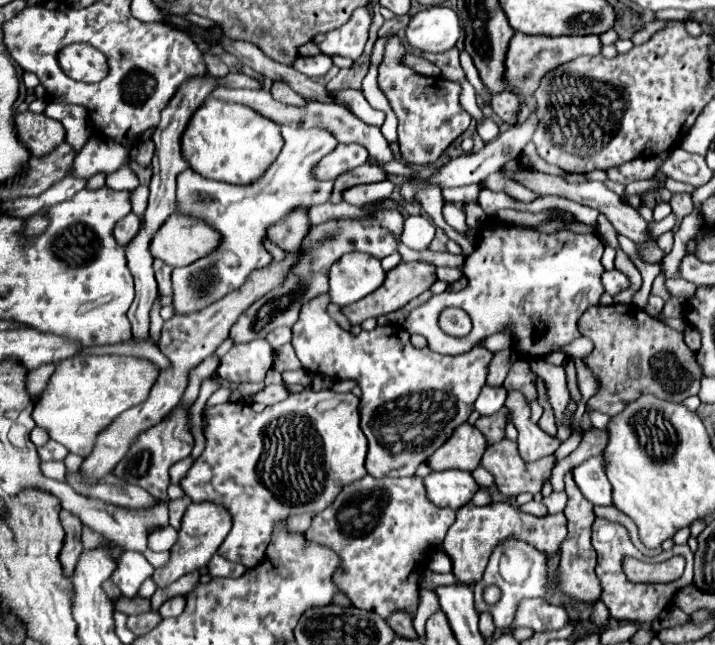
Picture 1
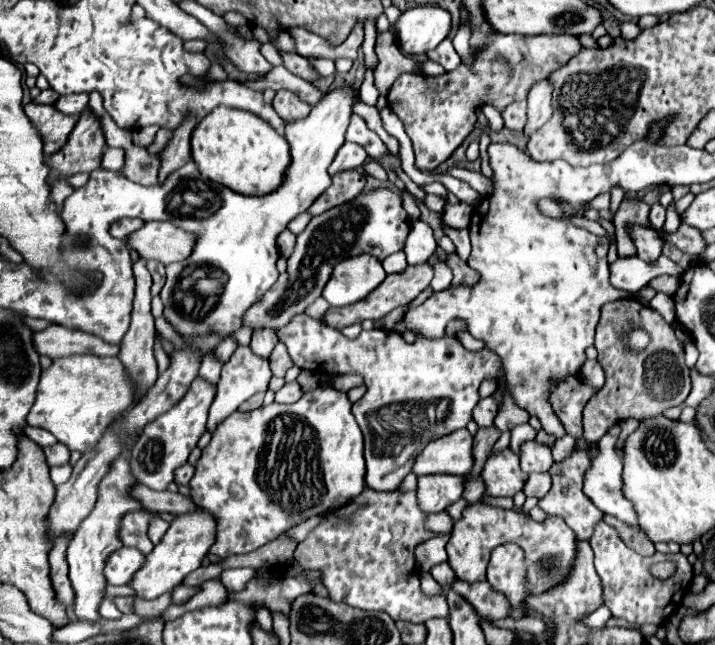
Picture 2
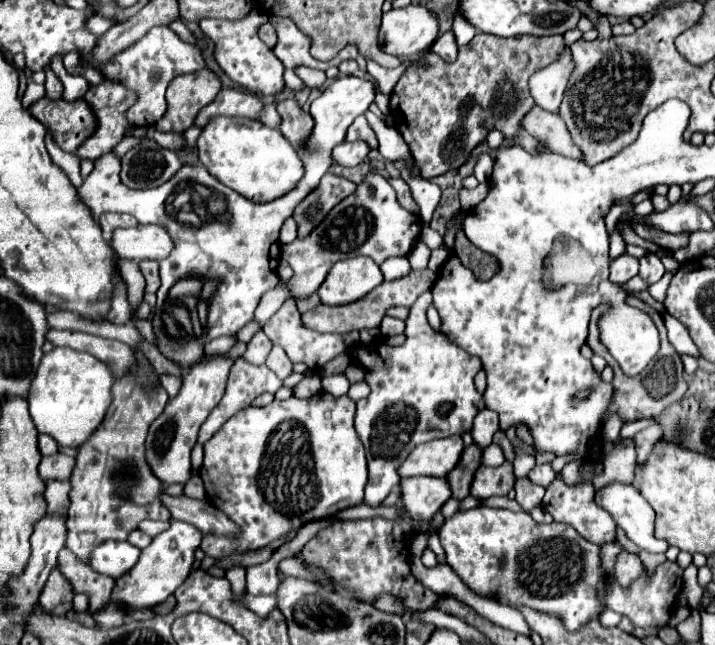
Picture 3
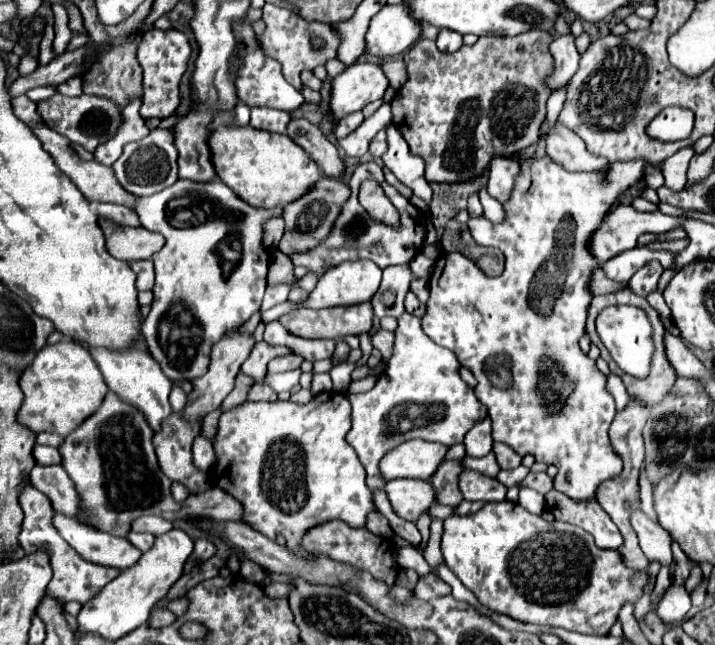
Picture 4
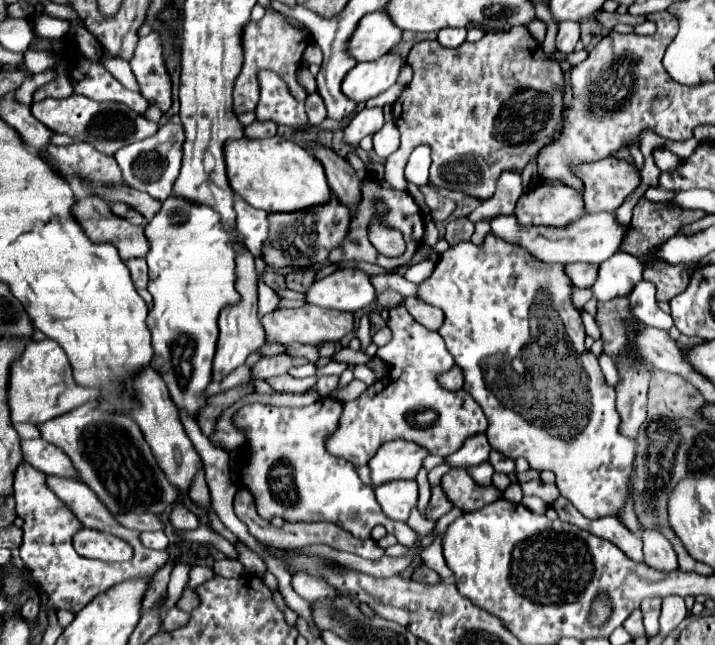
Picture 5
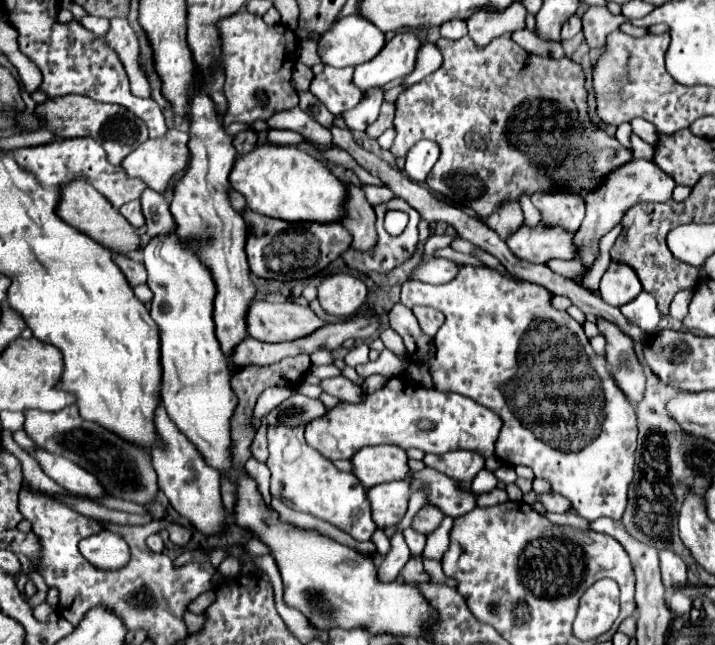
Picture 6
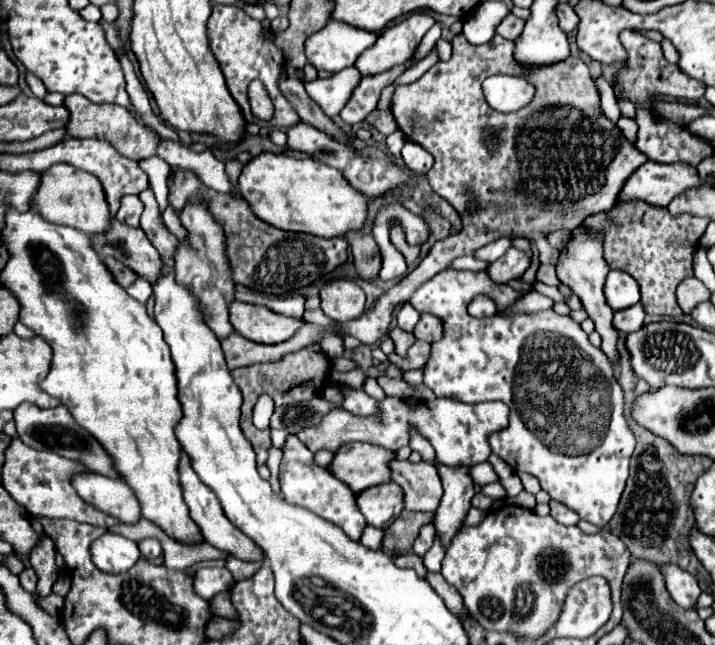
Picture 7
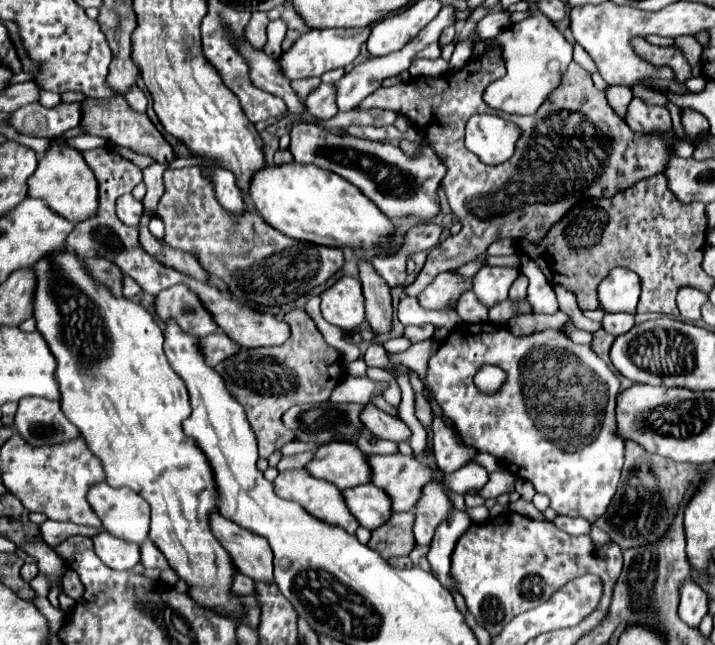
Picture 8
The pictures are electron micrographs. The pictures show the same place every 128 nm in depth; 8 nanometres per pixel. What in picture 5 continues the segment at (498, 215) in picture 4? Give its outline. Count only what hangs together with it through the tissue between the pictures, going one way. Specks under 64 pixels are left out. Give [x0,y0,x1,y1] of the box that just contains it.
[490,214,628,264]

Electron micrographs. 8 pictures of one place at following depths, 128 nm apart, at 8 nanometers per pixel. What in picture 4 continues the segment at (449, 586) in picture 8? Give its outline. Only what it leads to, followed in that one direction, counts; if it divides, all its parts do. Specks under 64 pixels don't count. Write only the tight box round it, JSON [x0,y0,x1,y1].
[464,420,492,456]

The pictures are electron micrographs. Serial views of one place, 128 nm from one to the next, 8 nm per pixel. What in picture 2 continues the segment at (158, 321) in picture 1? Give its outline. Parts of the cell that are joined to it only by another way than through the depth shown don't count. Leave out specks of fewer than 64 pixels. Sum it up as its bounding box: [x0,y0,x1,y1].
[154,340,170,372]

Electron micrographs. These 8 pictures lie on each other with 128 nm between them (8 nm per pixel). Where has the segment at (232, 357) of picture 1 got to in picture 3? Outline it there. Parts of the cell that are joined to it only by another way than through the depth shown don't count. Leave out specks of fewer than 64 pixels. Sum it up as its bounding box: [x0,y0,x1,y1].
[198,358,282,444]

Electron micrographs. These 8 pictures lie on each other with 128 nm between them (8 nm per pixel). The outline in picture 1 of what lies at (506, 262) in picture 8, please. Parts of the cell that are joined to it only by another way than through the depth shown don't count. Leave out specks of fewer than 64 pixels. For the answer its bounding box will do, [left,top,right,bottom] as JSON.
[400,216,436,250]

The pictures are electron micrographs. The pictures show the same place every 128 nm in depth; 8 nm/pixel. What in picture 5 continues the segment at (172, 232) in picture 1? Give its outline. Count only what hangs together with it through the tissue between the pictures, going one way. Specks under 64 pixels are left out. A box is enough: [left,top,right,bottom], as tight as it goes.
[72,196,148,260]

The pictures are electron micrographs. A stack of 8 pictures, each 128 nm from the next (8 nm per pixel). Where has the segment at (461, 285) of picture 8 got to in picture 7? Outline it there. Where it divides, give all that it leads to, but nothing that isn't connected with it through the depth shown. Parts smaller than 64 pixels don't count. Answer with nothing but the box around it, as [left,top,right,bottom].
[410,270,636,526]

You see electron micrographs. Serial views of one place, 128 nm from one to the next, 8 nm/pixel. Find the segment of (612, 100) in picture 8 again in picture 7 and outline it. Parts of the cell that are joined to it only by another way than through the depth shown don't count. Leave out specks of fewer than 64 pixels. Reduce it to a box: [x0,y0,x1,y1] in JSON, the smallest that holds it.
[618,116,636,142]

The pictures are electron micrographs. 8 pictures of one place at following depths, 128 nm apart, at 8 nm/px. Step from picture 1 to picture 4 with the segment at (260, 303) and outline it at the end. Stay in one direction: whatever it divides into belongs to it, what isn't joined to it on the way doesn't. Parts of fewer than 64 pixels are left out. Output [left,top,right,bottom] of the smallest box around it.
[292,162,426,272]

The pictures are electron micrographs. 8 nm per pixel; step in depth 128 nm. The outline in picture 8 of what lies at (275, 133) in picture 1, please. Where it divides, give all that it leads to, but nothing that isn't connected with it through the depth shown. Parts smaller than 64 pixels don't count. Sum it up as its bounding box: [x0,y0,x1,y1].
[250,164,394,250]

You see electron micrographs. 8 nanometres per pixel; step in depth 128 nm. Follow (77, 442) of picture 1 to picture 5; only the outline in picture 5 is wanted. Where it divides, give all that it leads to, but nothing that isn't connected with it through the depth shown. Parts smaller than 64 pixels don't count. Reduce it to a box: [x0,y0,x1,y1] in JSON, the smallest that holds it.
[8,340,98,424]

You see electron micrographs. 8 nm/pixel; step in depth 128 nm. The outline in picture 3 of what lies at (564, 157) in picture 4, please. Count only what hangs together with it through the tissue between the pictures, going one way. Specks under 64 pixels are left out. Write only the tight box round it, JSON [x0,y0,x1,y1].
[524,106,584,162]

